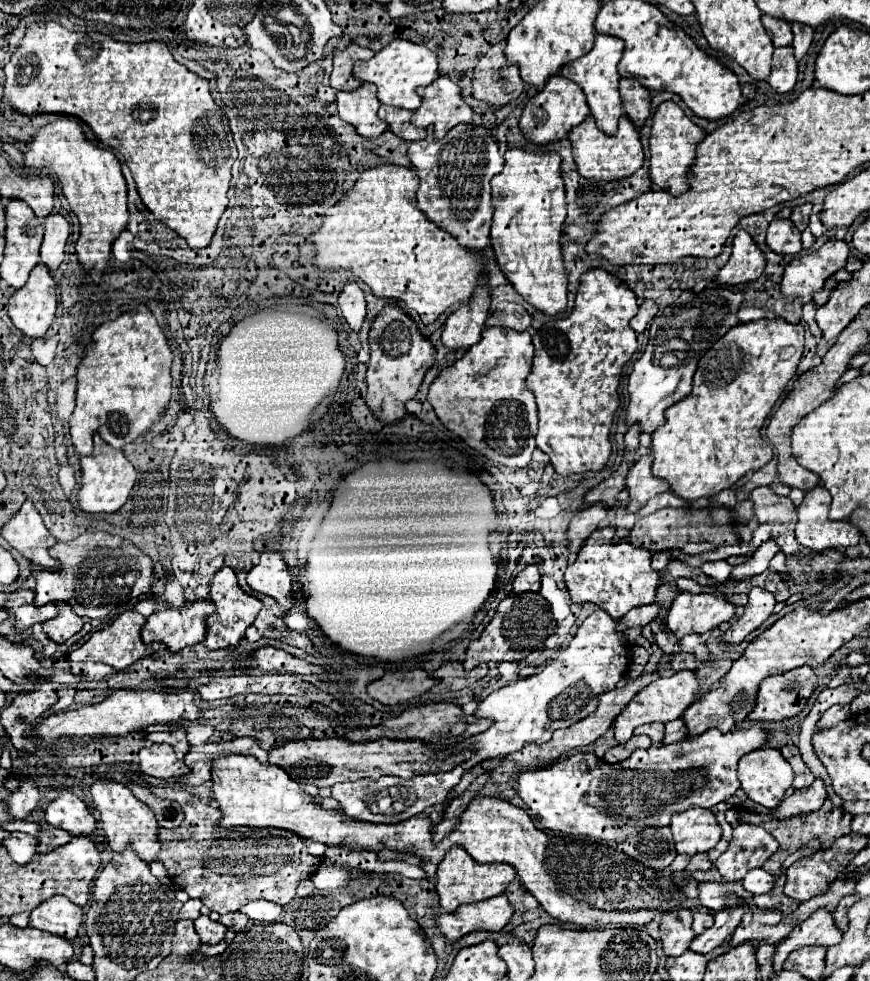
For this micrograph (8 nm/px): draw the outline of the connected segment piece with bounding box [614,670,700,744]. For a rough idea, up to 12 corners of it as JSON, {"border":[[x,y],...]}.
{"border":[[696,670],[656,678],[614,720],[618,744],[636,726],[670,722],[700,696]]}

